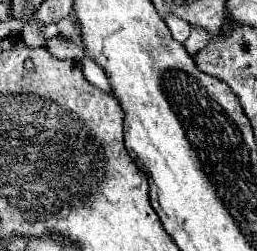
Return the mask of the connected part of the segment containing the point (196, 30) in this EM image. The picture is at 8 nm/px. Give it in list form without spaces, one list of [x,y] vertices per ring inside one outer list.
[[[192,27],[192,33],[190,33],[190,37],[184,41],[184,47],[186,47],[186,51],[188,51],[190,55],[196,55],[196,53],[198,53],[200,49],[204,49],[210,41],[212,41],[212,37],[210,37],[208,31],[204,31],[202,27]]]

